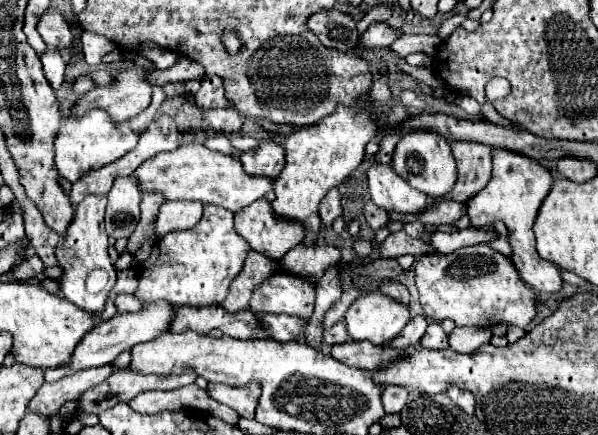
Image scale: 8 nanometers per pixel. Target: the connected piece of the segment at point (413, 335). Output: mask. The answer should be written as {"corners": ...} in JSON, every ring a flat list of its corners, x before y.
{"corners":[[412,317,408,321,408,325,402,329,402,333,396,339,392,339,388,345,396,347,396,349,412,349,422,339,426,327,428,327,428,323,424,317]]}

